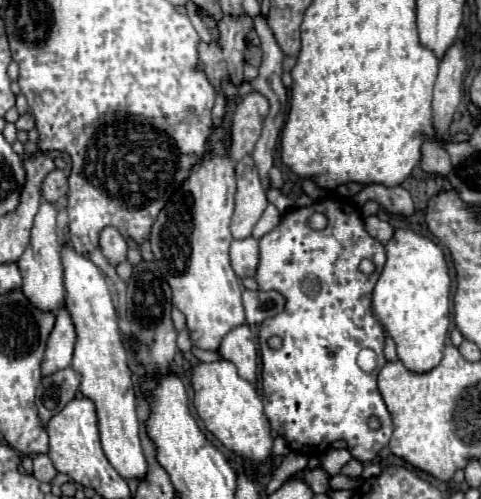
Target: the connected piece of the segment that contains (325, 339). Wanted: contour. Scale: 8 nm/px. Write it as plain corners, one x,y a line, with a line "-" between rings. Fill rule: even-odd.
334,197
318,199
316,203
312,203
312,205
308,205
308,207
288,209
288,211
282,215
280,223
278,223
270,233
266,233
266,235
260,239
260,263
258,263
258,273
256,273
258,287
260,287
260,291
278,291
278,293
282,293
282,297
286,299
284,311
278,313
278,315
274,315
274,317
268,317
268,319
260,325
262,391
264,391
264,393
262,393
262,403
264,403
264,413
266,413
268,421
270,421
272,437
274,437
274,439
276,439
276,437
284,437
286,443
288,443
290,447
302,447
302,445
330,445
330,443
342,439
342,441
348,443
348,451
352,453
352,457
358,459
358,461
362,461
362,463
374,461
376,455
380,453
380,449
388,445
388,441
390,441
390,437
392,437
392,419
390,419
390,413
388,413
388,409
386,409
386,405
384,405
384,401
382,401
382,397
380,397
380,393
378,393
378,387
376,387
376,375
378,375
378,371
382,369
382,365
386,363
386,359
384,359
384,329
382,329
382,325
378,323
378,319
374,317
374,311
372,311
372,291
374,291
374,285
376,285
380,273
382,273
384,263
386,263
384,245
382,245
378,239
374,239
374,237
370,237
370,235
366,233
364,221
362,221
360,213
358,213
352,205
348,205
348,203
340,201
340,199
334,199
-
314,213
324,213
324,215
328,217
328,225
326,225
322,231
314,231
314,229
308,225
308,219
310,219
-
362,259
374,261
376,271
374,271
372,275
364,275
364,273
358,271
358,265
360,265
-
270,335
280,335
280,337
282,337
282,349
278,349
278,351
268,349
266,339
268,339
-
366,347
372,349
372,351
376,351
376,355
378,355
378,365
376,365
376,369
374,369
372,373
362,371
362,369
358,367
358,363
356,363
358,353
360,353
362,349
366,349
-
330,351
334,353
334,357
328,357
-
370,417
378,417
378,421
380,421
380,427
378,427
378,429
372,429
372,427
368,425

